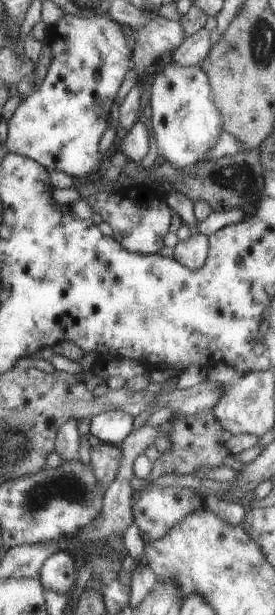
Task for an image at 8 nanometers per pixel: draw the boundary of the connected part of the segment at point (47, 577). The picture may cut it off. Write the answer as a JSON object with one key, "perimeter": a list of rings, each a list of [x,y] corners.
{"perimeter":[[[62,550],[55,551],[40,566],[37,579],[42,588],[67,594],[77,575],[74,572],[73,557]]]}

